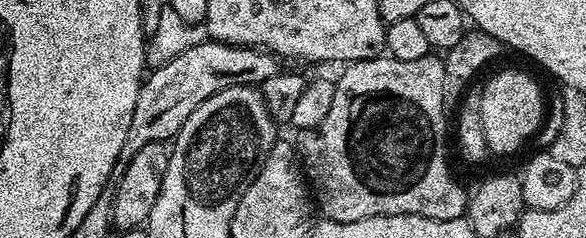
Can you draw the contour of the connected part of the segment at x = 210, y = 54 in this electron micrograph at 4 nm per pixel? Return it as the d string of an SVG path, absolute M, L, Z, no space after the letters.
M207 39L183 51L183 55L171 59L171 63L163 63L152 70L142 80L139 99L135 99L135 115L131 115L131 127L127 131L127 139L123 139L123 151L113 169L112 180L123 179L124 165L131 163L131 159L140 149L147 147L147 143L172 142L183 123L187 123L187 115L211 99L211 95L232 85L261 87L265 80L282 72L282 69L277 54L267 49L252 49L250 45L228 45Z

